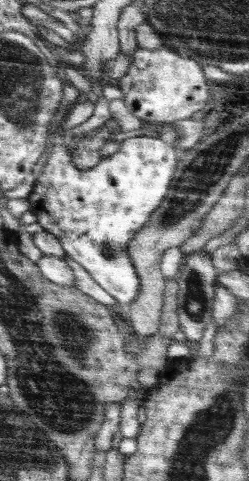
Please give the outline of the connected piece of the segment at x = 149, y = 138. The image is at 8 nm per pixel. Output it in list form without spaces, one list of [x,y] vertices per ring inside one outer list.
[[[94,98],[75,104],[69,116],[63,119],[58,129],[53,131],[53,147],[49,151],[49,158],[27,199],[30,211],[37,215],[37,223],[47,233],[57,237],[64,252],[84,267],[89,275],[116,299],[117,303],[127,307],[139,293],[139,276],[129,258],[127,245],[135,237],[135,233],[149,221],[151,213],[158,209],[161,201],[165,199],[169,184],[177,169],[178,157],[175,154],[177,149],[175,144],[167,143],[148,130],[143,130],[124,136],[120,151],[114,158],[104,158],[98,165],[87,170],[77,168],[67,150],[67,144],[72,140],[72,137],[67,135],[67,131],[85,123],[92,116],[94,107]]]

